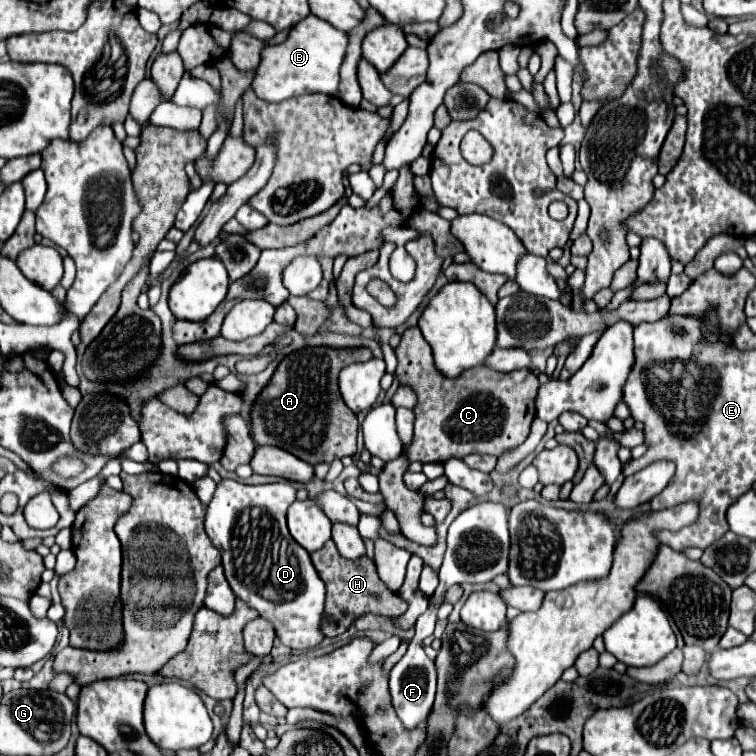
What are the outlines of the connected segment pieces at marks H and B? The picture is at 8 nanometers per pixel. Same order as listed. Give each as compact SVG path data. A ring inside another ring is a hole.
M328 541L322 549L312 553L312 563L314 563L316 571L320 573L322 581L326 583L326 589L328 589L324 615L334 617L334 623L340 627L340 633L342 633L342 627L350 627L354 623L354 619L358 619L366 613L396 617L408 609L408 603L400 597L400 593L390 591L386 587L386 583L378 577L376 565L372 559L368 559L368 555L362 555L360 559L354 559L354 561L344 559L342 555L338 555L334 541Z
M308 15L300 23L294 25L288 39L280 45L272 45L262 51L260 67L256 69L256 77L252 81L252 89L256 95L268 103L280 103L306 93L324 93L336 95L340 83L340 65L346 57L348 35L328 21Z

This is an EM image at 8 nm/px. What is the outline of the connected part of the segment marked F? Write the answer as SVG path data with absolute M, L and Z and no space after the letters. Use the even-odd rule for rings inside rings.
M420 643L420 647L410 647L408 645L406 655L390 671L390 697L392 697L392 705L396 709L396 715L402 721L404 729L412 731L420 723L424 723L424 719L428 717L428 713L432 709L434 693L436 693L436 667L434 667L434 661L424 653L422 643Z

